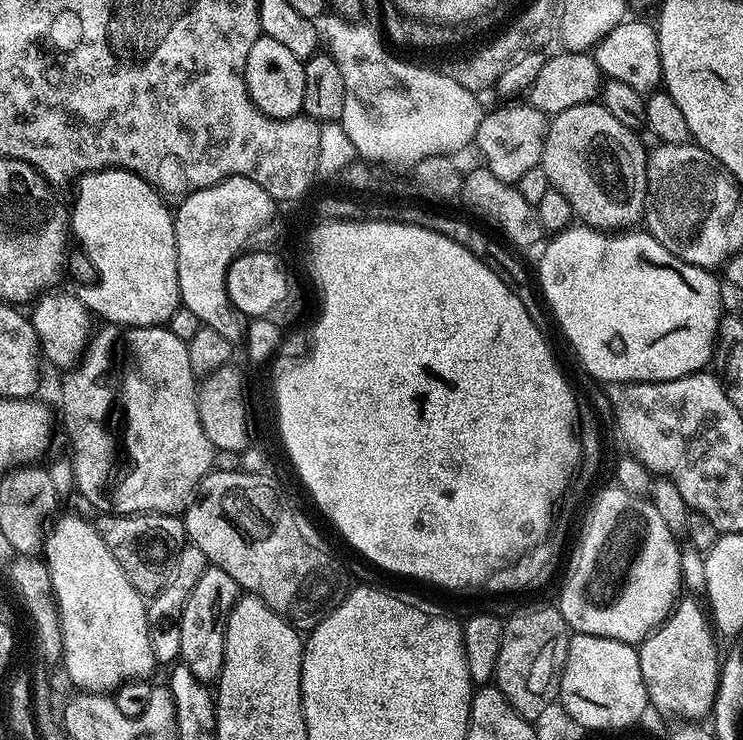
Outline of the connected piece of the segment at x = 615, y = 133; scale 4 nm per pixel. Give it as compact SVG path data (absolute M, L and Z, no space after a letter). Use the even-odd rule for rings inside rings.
M600 102L570 106L570 110L557 112L549 119L548 133L544 139L544 149L542 150L539 167L546 170L546 178L550 178L552 191L562 194L562 198L566 198L566 202L570 202L572 215L581 225L597 229L601 232L616 234L621 230L635 229L643 221L644 205L648 203L648 152L646 147L644 148L643 142L636 136L639 135L633 129L622 126L622 122L618 122L618 118L614 118L614 114L610 114L610 110L606 110L603 103Z

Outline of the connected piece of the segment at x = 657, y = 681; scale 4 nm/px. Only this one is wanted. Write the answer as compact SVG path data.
M684 598L677 603L664 623L651 632L639 645L642 678L646 682L648 703L653 709L665 712L668 716L677 716L680 722L700 722L711 713L715 702L716 688L719 685L721 661L716 658L716 646L712 642L713 631L709 619L695 604L695 599Z

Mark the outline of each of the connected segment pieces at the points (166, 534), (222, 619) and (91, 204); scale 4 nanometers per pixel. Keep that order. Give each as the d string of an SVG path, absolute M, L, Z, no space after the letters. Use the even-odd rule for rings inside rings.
M100 514L95 517L94 523L102 542L106 542L110 554L114 554L114 562L118 562L118 566L122 566L122 574L130 578L130 586L134 586L134 590L138 590L145 598L157 596L162 586L170 582L176 559L185 543L186 533L183 519L179 515Z
M208 567L198 578L198 586L190 590L190 598L186 598L186 610L182 610L182 650L180 660L194 674L194 678L205 682L216 682L220 679L222 662L224 661L224 628L228 624L228 616L232 613L232 607L236 604L242 589L236 585L234 578L226 574L221 568Z
M107 168L80 177L75 189L76 201L70 204L70 232L80 239L90 263L96 267L100 281L89 288L79 289L80 301L88 307L93 317L100 316L112 326L130 328L155 328L167 325L168 320L181 307L178 286L178 250L174 234L173 209L156 189L141 176L121 168Z

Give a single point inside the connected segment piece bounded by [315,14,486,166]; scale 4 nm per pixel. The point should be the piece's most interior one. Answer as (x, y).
(396, 113)

